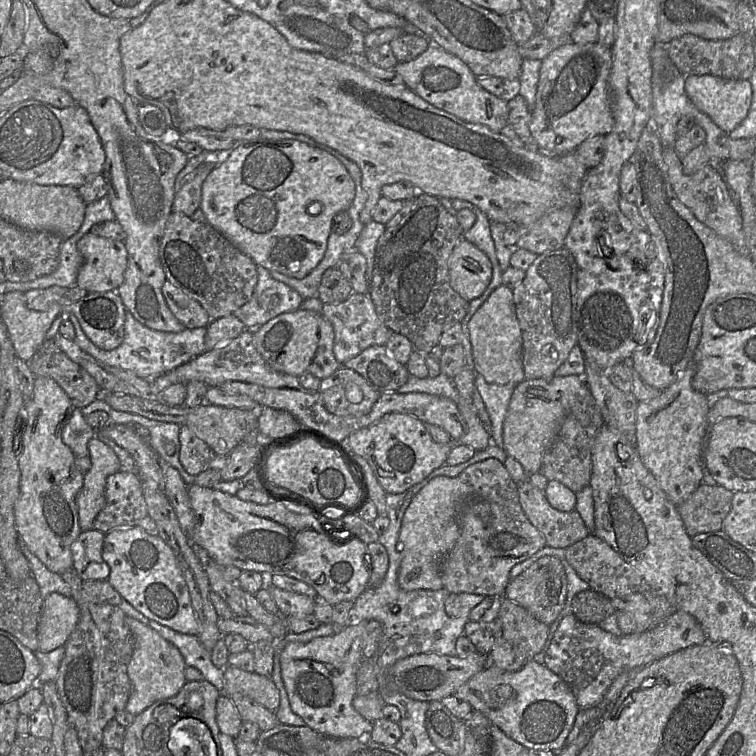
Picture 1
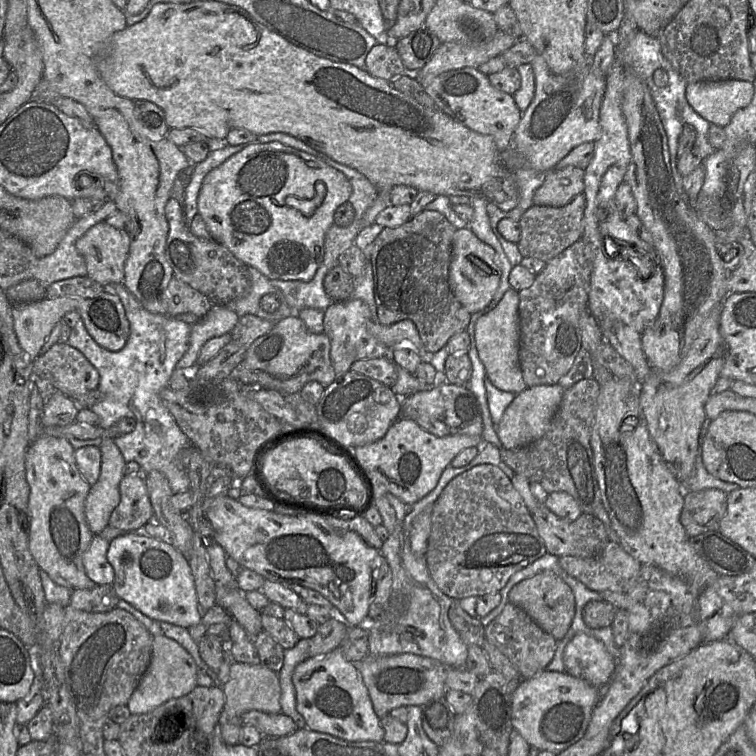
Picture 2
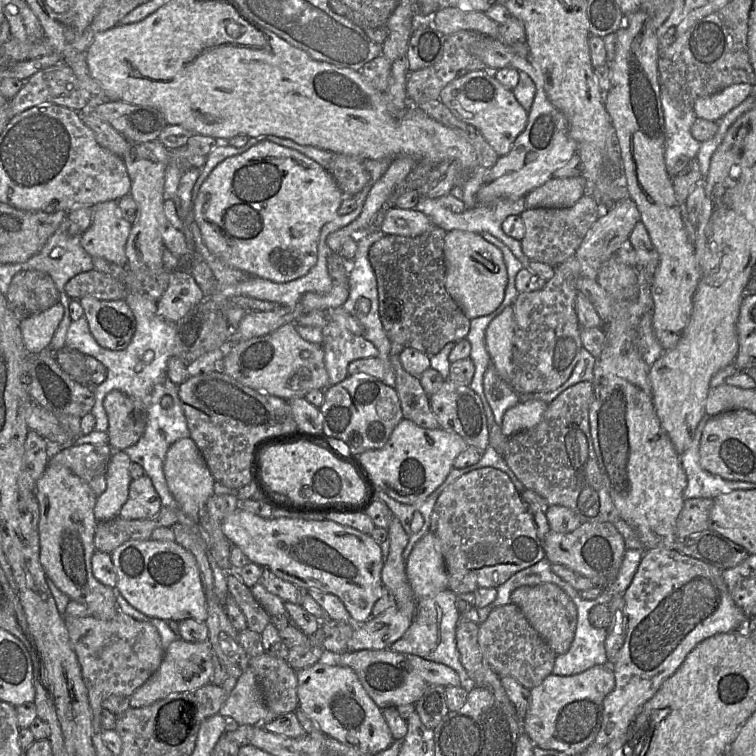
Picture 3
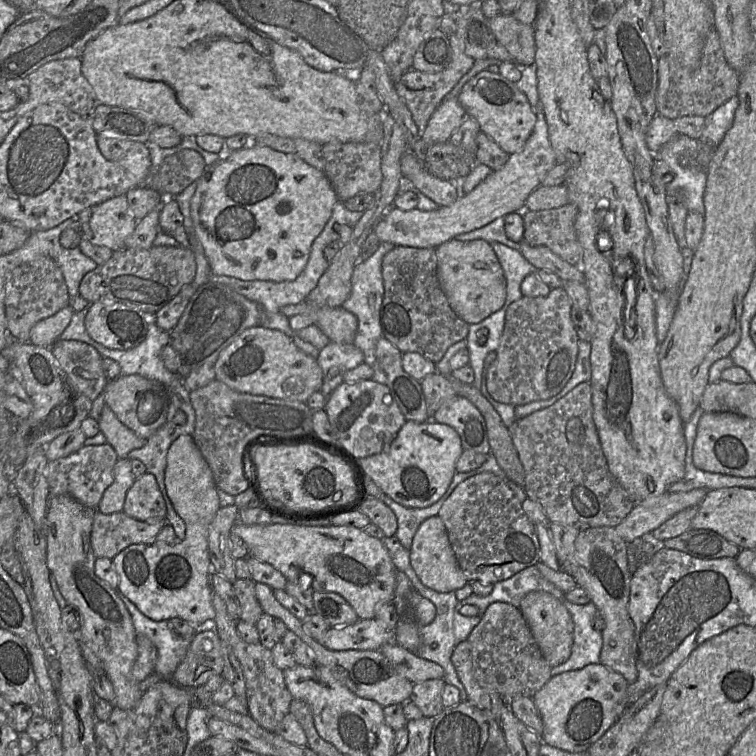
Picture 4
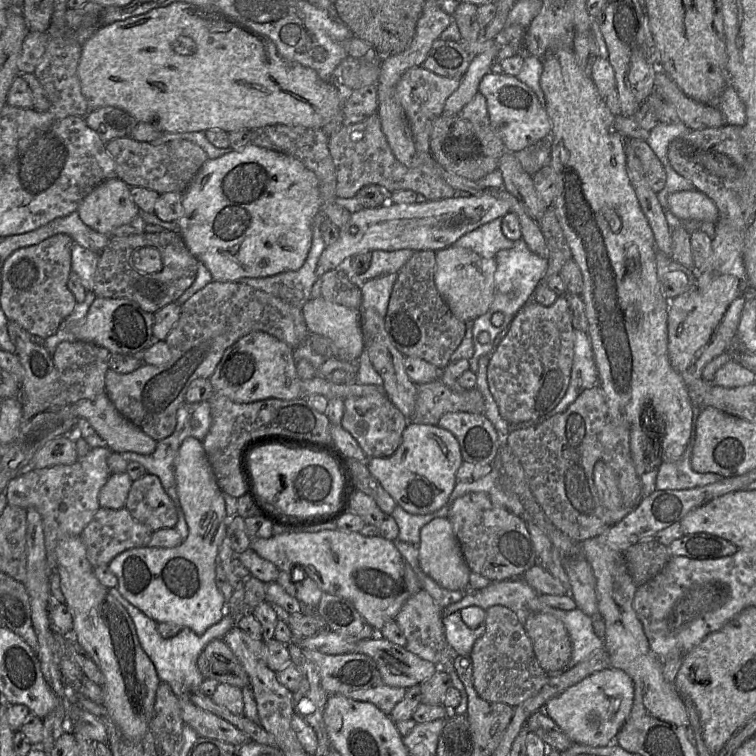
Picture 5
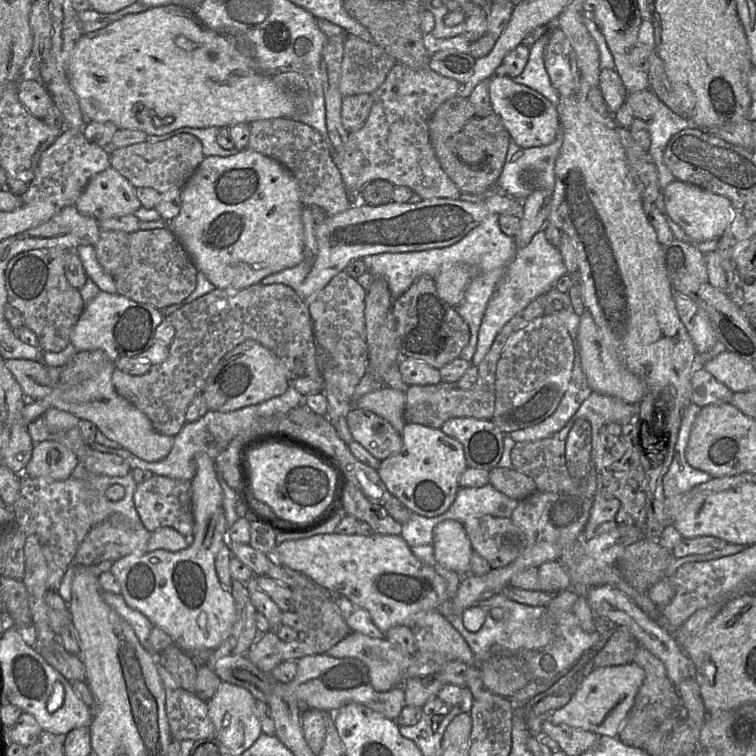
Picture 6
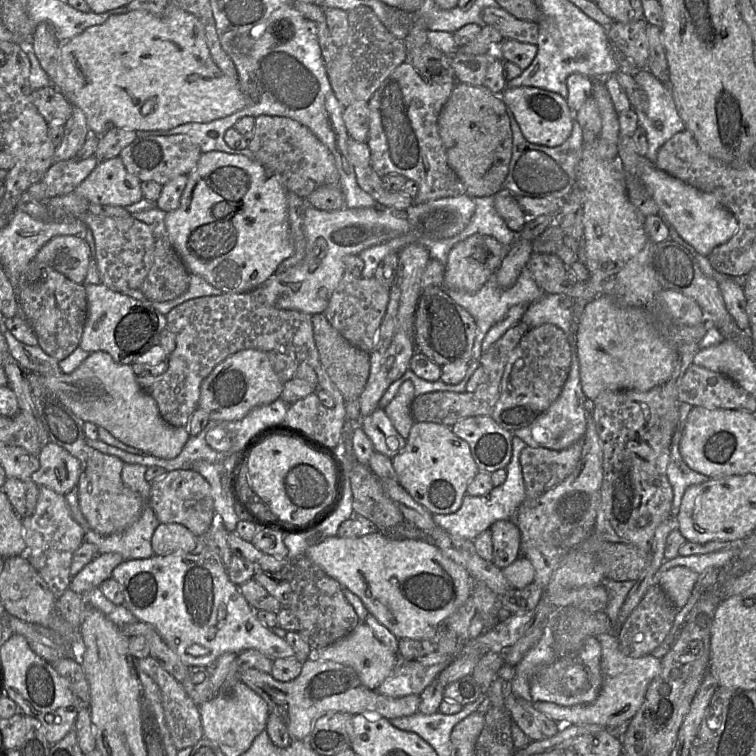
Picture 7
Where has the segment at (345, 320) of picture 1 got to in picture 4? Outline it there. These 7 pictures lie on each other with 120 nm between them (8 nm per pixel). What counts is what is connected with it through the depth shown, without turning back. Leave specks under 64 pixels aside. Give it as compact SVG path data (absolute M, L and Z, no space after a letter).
M330 341L319 351L317 362L323 372L320 392L327 398L344 380L345 372L364 362L364 355L354 344Z

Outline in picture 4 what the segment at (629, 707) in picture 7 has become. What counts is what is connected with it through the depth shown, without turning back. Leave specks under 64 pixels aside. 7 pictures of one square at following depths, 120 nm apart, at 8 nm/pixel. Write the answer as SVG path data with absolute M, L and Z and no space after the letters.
M601 663L552 676L532 700L541 714L543 743L573 753L587 751L627 707L627 680Z

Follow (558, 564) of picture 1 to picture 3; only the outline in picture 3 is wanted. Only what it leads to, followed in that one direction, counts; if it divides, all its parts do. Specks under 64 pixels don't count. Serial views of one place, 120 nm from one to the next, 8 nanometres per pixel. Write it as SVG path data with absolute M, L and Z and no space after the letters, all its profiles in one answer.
M552 583L521 586L511 593L510 599L556 655L569 650L576 629L577 609L571 598L560 587Z

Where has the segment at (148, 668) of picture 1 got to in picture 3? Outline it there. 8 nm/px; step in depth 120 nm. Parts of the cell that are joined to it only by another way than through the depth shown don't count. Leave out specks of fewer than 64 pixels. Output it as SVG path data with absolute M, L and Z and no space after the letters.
M182 639L173 641L164 651L157 671L129 697L131 708L141 708L166 698L173 693L194 691L211 683L214 673L213 650L209 640L190 643Z

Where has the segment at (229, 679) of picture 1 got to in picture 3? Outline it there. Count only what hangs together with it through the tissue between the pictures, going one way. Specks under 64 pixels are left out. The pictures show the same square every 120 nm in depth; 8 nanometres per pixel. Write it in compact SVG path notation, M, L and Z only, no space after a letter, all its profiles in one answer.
M248 666L219 710L231 725L262 724L277 717L265 705L254 671Z

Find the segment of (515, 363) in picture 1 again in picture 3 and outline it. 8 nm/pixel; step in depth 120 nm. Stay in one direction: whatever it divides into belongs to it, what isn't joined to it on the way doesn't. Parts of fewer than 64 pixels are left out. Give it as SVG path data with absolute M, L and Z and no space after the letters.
M511 305L490 322L485 332L485 344L491 364L500 379L507 384L513 379L513 338L514 313Z

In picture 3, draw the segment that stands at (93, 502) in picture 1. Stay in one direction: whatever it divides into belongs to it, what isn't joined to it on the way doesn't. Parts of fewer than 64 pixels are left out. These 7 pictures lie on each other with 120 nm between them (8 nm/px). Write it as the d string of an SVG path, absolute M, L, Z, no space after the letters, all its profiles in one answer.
M121 450L112 453L106 470L106 489L96 499L94 517L97 522L104 522L118 517L121 507L128 498L131 460Z

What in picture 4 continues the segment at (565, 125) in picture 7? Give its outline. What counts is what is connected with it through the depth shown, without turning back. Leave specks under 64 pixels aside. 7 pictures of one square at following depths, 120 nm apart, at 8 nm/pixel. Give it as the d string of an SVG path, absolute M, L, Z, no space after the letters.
M485 69L471 78L457 96L466 115L473 117L479 124L480 131L491 138L509 155L520 151L531 135L536 123L535 109L516 84L499 73Z

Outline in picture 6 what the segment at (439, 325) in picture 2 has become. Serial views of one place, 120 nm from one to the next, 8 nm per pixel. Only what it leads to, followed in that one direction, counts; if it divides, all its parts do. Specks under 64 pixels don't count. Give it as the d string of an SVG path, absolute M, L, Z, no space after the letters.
M430 276L417 278L403 294L395 298L391 311L396 320L400 358L412 358L439 370L459 358L469 342L469 326L456 309L439 296L434 279Z

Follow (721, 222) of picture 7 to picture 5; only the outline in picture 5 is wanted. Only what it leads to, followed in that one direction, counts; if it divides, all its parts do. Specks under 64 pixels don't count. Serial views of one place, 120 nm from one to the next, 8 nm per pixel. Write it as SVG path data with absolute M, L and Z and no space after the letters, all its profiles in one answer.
M698 190L671 193L668 196L670 212L681 220L695 219L716 223L718 209L715 203Z

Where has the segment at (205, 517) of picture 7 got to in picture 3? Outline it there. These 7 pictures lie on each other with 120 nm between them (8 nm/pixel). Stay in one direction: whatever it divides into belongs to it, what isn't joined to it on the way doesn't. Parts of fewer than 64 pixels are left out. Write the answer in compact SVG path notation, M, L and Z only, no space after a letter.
M143 475L131 480L128 498L121 507L118 517L124 520L149 519L155 517L161 507L160 497L155 491L151 479Z

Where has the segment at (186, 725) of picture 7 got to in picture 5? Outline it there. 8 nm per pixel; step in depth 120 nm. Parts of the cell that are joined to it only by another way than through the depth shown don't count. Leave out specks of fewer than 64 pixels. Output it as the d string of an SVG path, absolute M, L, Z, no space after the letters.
M179 700L183 723L195 730L199 737L217 739L239 747L249 737L222 718L205 711L190 700Z

